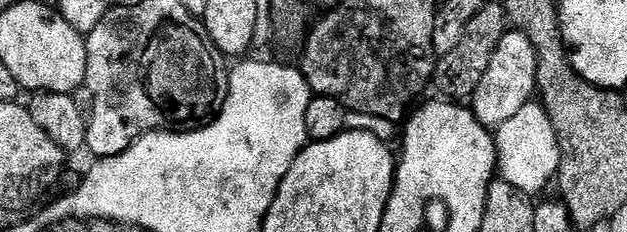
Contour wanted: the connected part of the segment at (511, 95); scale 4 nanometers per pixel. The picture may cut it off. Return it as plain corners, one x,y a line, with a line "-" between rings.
507,31
504,39
496,47
492,55
492,63
488,63
488,71
484,71
484,79
476,87
472,98
472,108
480,124
491,131
497,131
520,107
535,100
538,84
536,83
536,51
528,39
528,35
517,31

